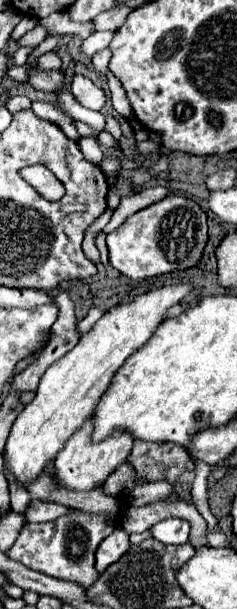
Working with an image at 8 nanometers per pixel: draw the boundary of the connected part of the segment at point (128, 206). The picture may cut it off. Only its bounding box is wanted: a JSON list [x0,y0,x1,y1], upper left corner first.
[102,186,168,234]

